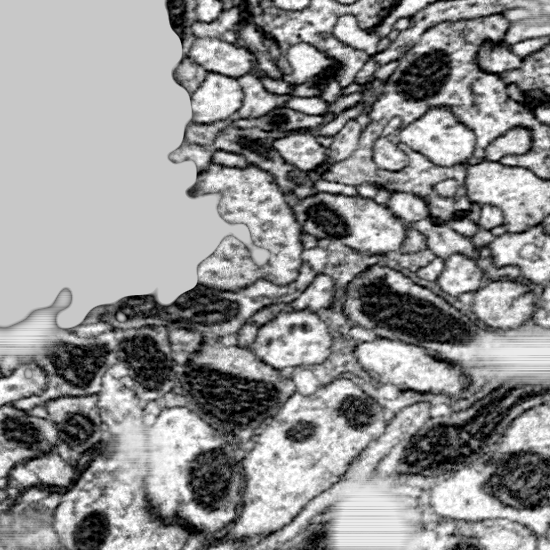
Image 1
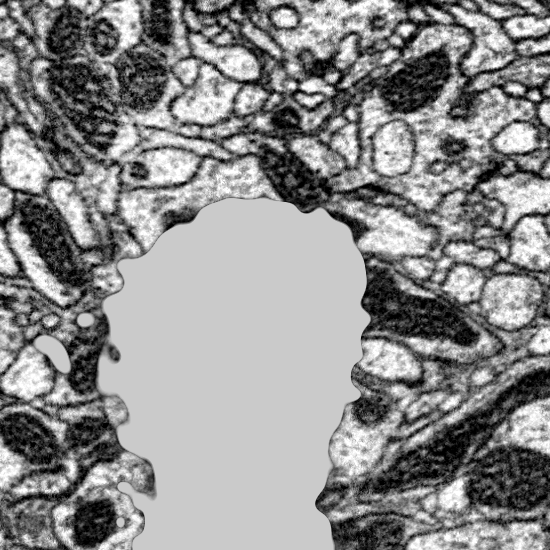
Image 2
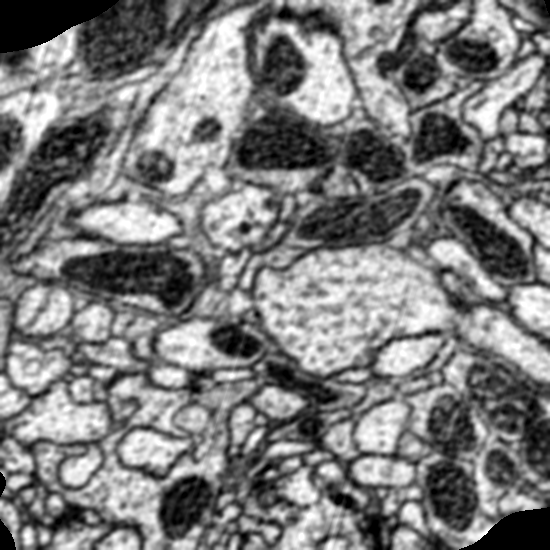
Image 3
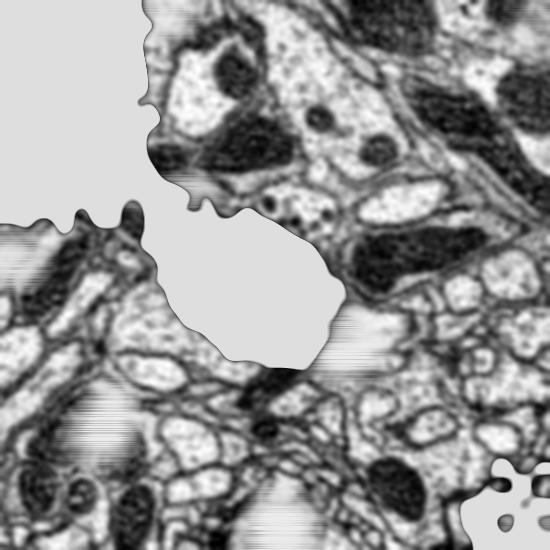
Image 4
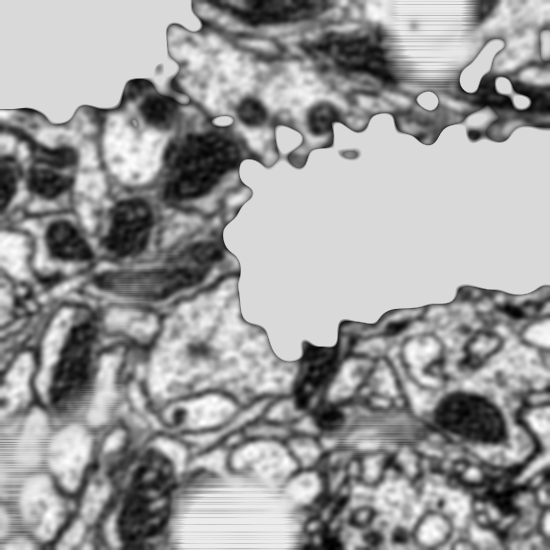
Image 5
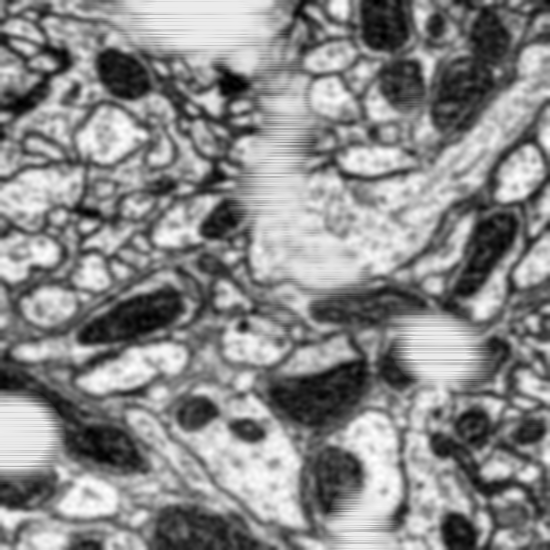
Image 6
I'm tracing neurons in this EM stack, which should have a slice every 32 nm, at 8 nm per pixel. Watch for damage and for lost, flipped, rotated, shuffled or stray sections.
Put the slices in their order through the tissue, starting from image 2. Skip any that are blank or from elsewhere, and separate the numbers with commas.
2, 5, 4, 3, 1, 6

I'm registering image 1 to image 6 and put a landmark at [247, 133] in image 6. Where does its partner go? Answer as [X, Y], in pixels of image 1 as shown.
[302, 133]

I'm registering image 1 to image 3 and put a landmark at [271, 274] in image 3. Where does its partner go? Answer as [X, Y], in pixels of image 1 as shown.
[277, 277]

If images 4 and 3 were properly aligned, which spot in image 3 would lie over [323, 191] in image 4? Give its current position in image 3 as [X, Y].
[214, 199]

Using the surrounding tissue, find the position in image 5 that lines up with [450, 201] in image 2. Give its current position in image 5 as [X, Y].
[465, 293]

